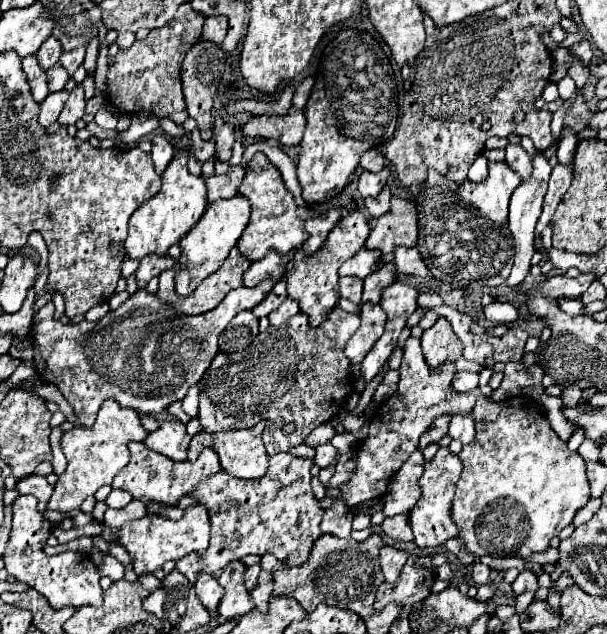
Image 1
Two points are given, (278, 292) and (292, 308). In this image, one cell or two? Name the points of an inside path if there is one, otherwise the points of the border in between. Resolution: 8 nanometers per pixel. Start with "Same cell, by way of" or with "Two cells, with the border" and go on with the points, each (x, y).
Two cells, with the border (268, 317), (289, 297)

